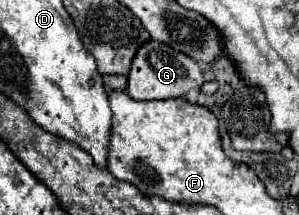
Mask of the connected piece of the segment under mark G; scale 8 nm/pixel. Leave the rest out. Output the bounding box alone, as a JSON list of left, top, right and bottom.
[128,42,204,100]

